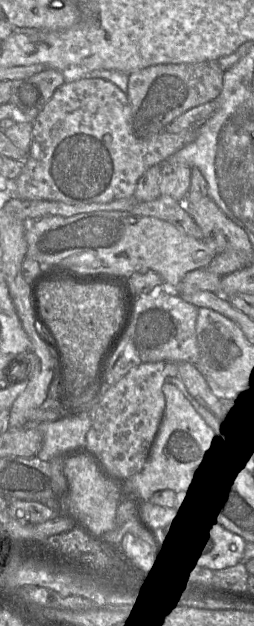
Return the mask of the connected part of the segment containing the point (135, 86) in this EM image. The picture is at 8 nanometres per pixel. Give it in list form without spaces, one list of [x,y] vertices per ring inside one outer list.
[[[217,61],[198,63],[158,64],[128,74],[126,92],[131,108],[134,136],[149,139],[164,131],[176,118],[196,106],[219,96],[224,72]]]

